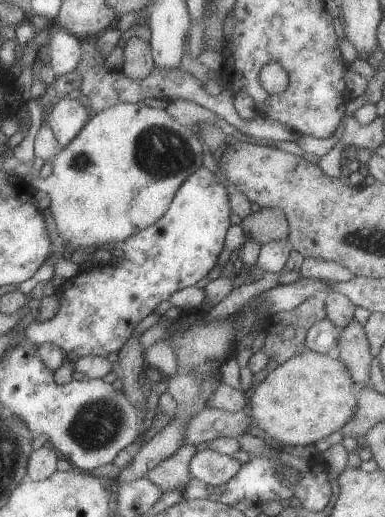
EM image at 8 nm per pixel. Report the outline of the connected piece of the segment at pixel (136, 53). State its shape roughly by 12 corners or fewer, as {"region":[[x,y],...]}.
{"region":[[127,40],[121,72],[142,79],[154,68],[148,41]]}

